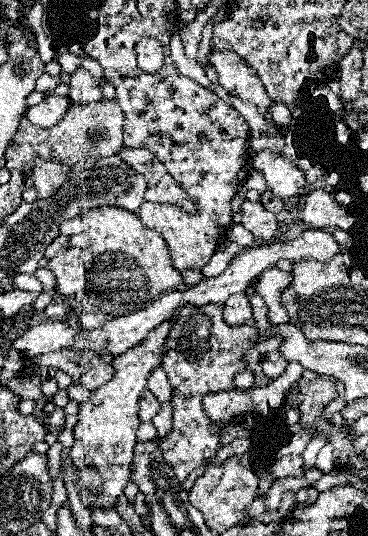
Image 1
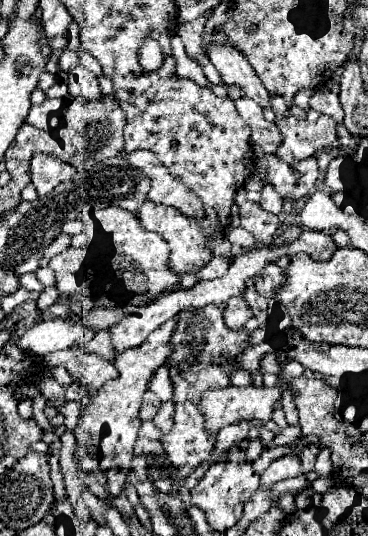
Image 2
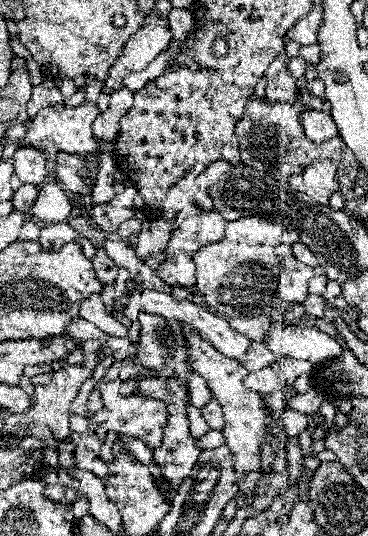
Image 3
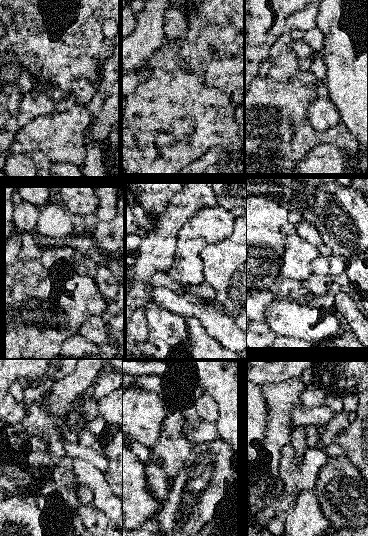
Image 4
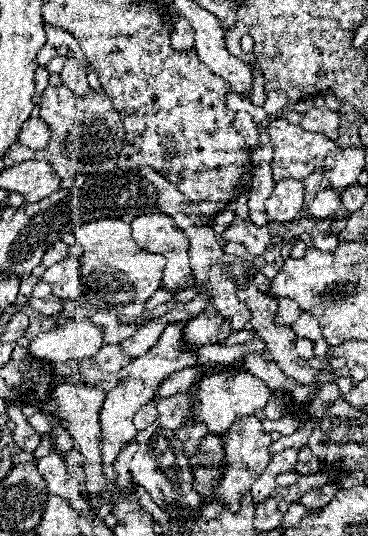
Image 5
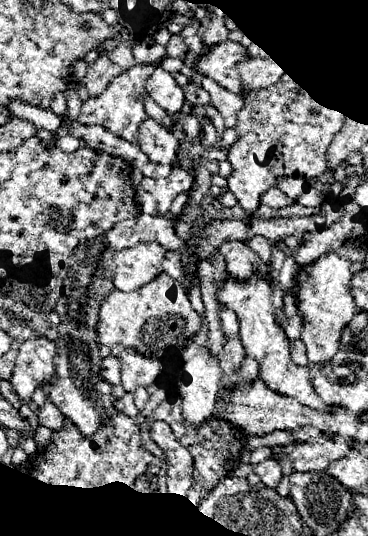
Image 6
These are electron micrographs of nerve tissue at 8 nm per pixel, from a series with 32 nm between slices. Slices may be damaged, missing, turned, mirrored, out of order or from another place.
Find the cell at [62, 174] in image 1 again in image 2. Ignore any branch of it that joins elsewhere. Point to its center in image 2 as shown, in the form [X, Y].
[46, 172]

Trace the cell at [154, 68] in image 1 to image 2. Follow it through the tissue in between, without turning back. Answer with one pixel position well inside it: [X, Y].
[151, 58]

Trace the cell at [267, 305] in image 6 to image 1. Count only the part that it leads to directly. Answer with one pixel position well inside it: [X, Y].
[107, 428]

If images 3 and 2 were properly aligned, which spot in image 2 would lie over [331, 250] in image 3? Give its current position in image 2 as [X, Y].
[32, 241]

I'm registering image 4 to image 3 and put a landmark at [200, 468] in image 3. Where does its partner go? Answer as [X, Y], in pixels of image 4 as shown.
[195, 463]

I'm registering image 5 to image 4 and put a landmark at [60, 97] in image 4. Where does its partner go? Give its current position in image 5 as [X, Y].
[296, 111]

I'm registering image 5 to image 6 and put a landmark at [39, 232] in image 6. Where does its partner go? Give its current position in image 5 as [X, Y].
[153, 132]

